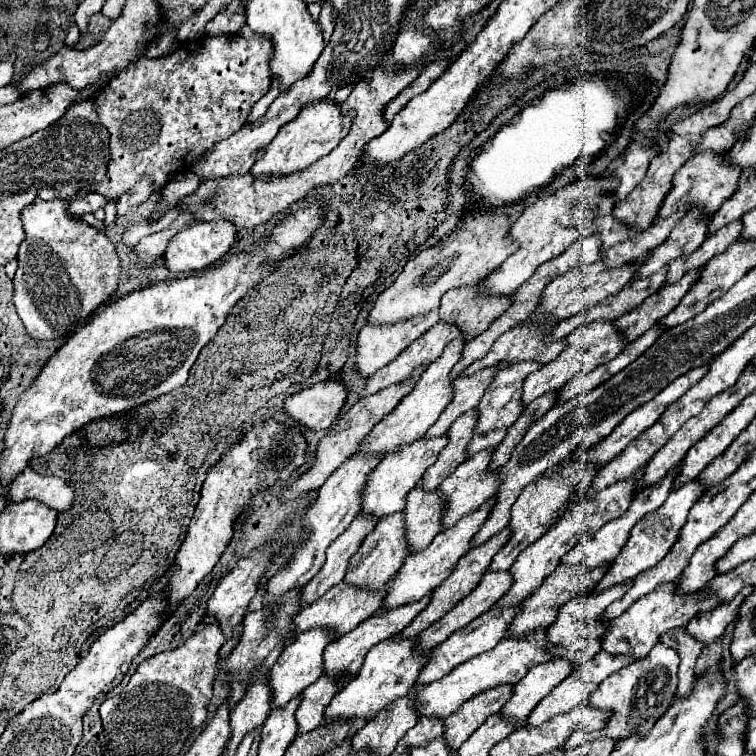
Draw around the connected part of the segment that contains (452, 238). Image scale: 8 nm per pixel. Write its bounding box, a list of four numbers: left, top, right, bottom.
[368,213,518,325]

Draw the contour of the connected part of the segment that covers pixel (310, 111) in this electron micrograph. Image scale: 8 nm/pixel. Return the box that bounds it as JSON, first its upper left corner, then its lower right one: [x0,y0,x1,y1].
[250,101,350,179]

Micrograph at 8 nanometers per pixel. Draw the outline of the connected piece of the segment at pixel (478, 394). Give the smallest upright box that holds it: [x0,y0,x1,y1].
[424,369,498,437]

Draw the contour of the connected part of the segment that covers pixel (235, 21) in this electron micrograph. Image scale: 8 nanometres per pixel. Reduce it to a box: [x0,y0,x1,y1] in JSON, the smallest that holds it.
[206,13,244,35]

